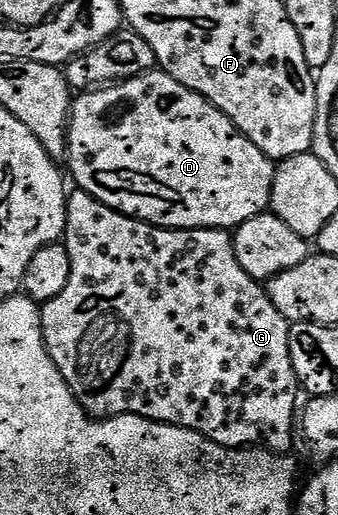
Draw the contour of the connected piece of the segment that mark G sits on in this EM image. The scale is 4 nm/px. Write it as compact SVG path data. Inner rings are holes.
M72 191L67 198L67 253L71 259L69 282L65 290L49 303L42 305L43 341L51 359L56 363L61 377L76 396L89 417L143 416L162 424L172 424L200 432L205 438L226 448L266 448L268 452L287 454L291 449L291 435L297 432L297 409L300 407L301 389L293 370L293 358L289 354L291 324L273 306L266 287L255 280L237 262L235 241L230 231L222 228L159 228L144 220L121 214L93 198L88 192Z

